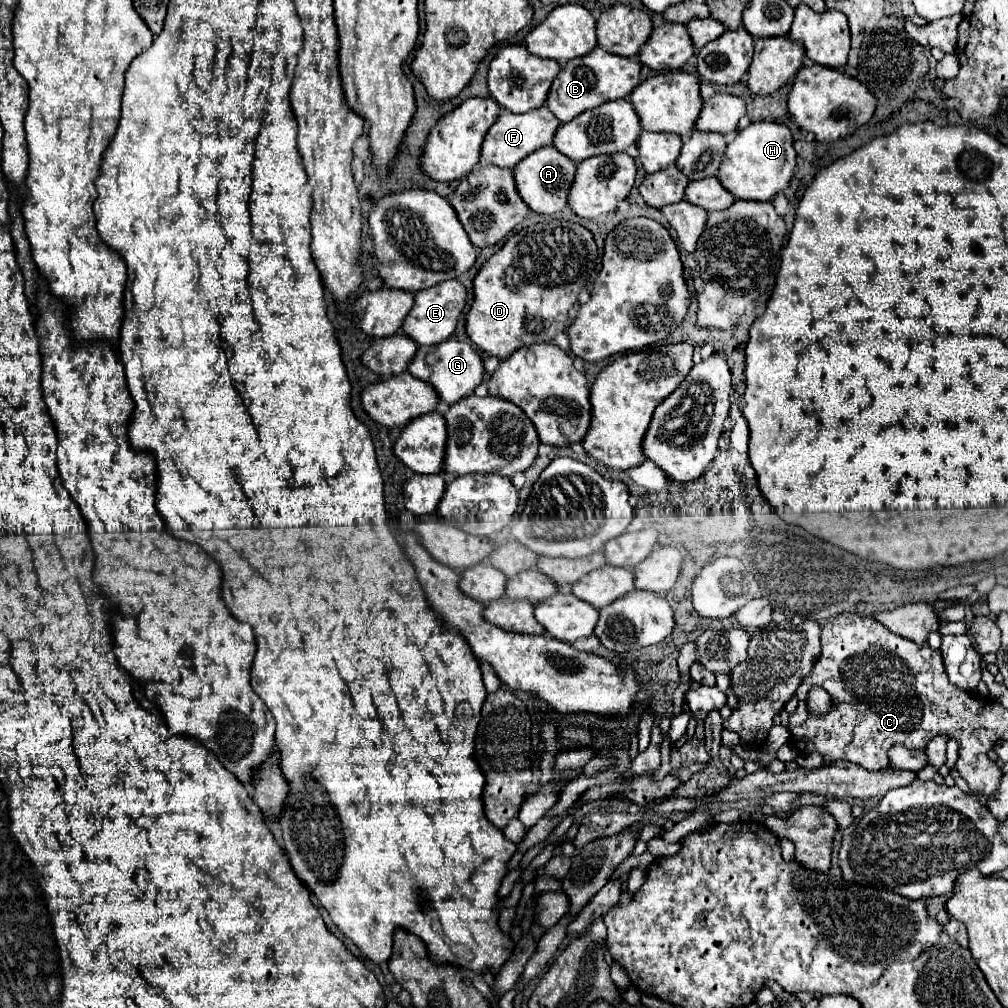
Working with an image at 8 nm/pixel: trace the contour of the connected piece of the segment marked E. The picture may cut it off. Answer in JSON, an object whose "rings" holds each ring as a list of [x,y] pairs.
{"rings":[[[447,280],[437,284],[435,288],[427,288],[423,292],[415,292],[415,306],[407,314],[403,322],[403,330],[409,338],[413,338],[419,346],[435,346],[455,332],[459,316],[467,304],[467,290],[459,280]]]}

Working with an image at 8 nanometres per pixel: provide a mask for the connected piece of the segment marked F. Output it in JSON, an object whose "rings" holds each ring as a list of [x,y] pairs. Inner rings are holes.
{"rings":[[[547,106],[537,108],[535,112],[525,112],[525,114],[513,114],[503,108],[499,122],[495,122],[489,128],[487,142],[481,148],[481,160],[493,166],[501,166],[501,168],[515,168],[531,152],[553,144],[559,124],[561,124],[559,118],[553,116],[553,112]]]}

